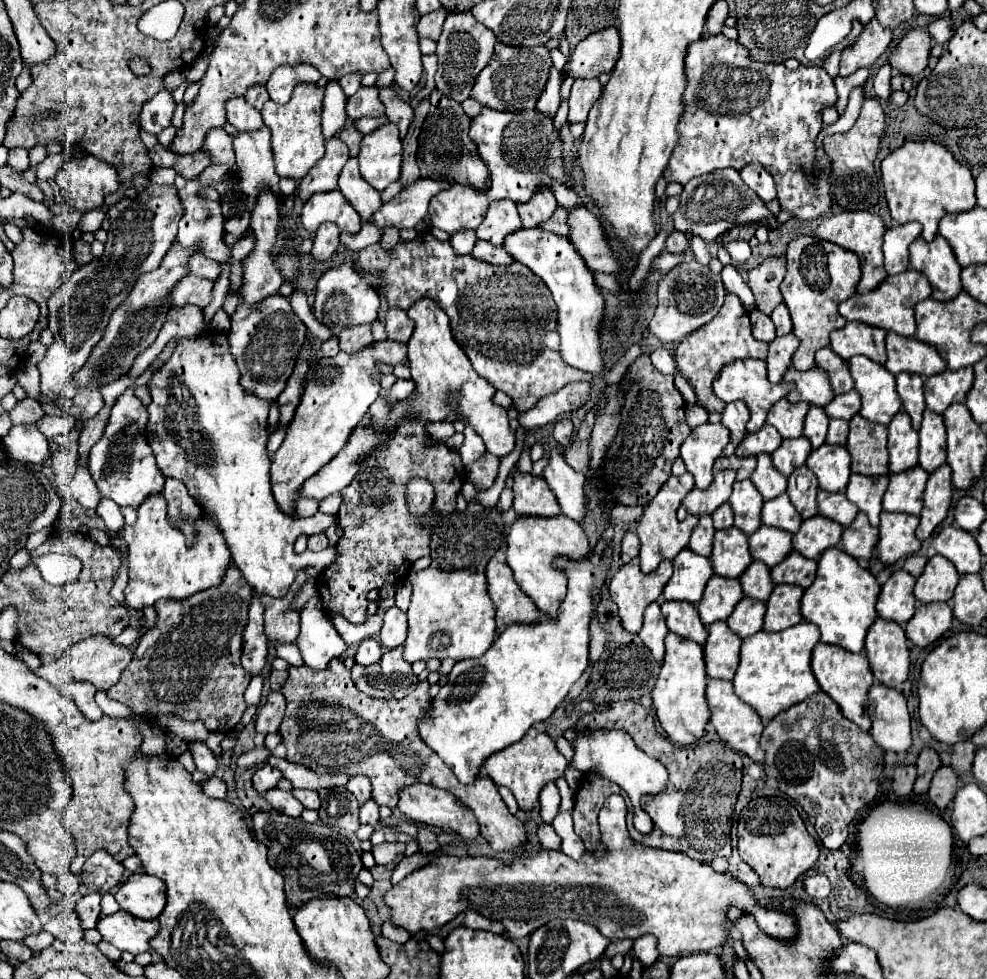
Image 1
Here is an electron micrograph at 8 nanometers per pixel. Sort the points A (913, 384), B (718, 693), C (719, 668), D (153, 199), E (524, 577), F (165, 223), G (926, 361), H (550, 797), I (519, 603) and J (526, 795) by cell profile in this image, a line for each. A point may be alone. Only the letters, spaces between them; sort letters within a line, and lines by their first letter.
A
B
C
D F
E
G
H
I
J

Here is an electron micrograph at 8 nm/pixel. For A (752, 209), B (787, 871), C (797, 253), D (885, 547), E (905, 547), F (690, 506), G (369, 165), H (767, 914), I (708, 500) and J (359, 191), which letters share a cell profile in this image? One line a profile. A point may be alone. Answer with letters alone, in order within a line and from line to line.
A
B
C
D E
F I
G
H
J

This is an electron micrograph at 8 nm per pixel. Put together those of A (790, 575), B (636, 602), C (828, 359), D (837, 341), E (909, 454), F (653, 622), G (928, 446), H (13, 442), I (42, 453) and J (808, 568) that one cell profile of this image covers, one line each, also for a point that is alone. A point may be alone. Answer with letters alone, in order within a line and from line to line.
A J
B
C
D
E
F
G
H I

